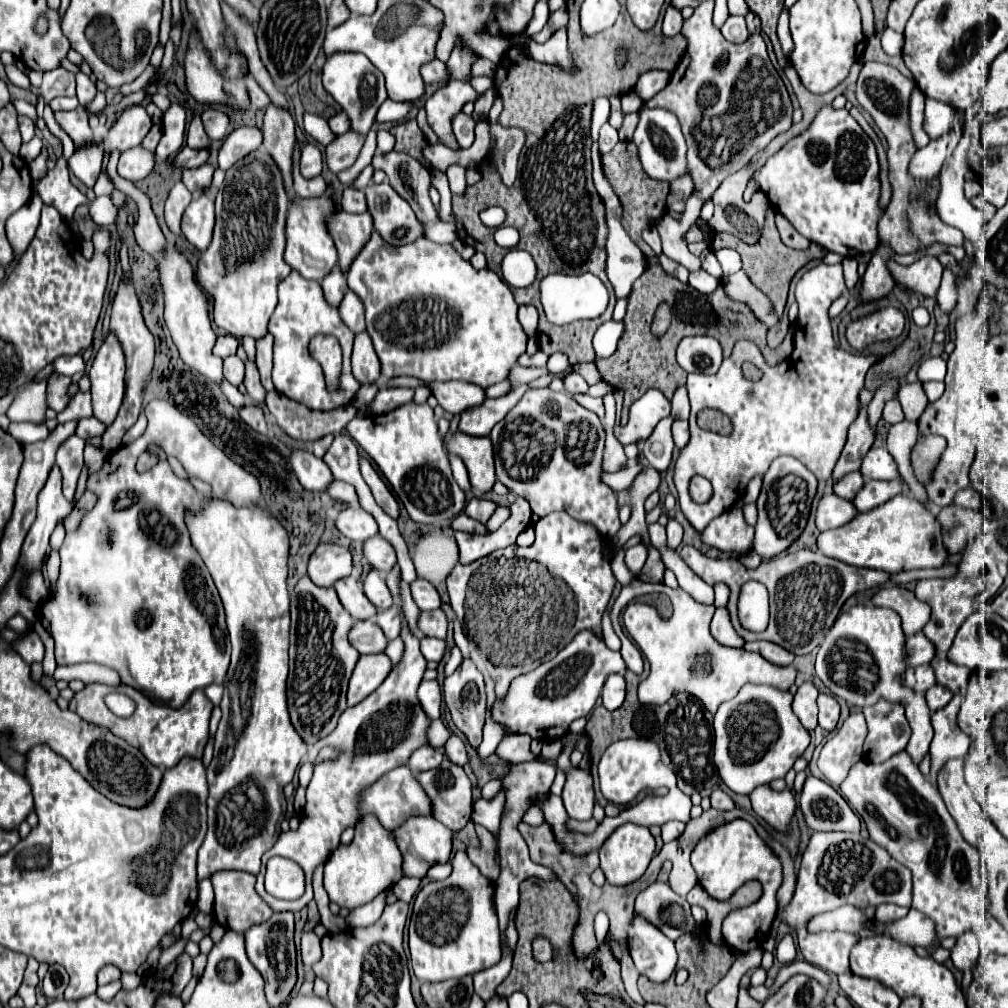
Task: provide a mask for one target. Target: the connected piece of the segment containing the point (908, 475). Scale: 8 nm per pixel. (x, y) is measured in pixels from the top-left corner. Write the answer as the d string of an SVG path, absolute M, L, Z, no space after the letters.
M901 421L895 423L889 429L889 437L887 437L887 451L893 455L893 459L897 461L899 467L899 475L905 481L907 489L921 499L925 505L927 501L927 493L923 489L923 485L917 481L915 473L913 473L913 465L911 465L911 451L917 443L917 423L913 421Z

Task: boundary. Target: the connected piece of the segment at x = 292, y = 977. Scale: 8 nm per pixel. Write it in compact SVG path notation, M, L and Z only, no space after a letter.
M273 913L265 923L245 931L247 957L265 979L265 995L271 1007L281 1007L297 983L297 953L293 943L293 913Z

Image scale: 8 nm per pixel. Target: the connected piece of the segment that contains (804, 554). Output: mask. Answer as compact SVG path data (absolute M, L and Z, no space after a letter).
M685 545L681 549L681 559L691 567L695 575L699 575L705 583L713 585L717 581L723 581L731 587L731 597L727 603L729 613L737 613L737 597L741 591L741 585L747 581L759 581L767 587L769 599L771 599L771 619L769 627L761 633L753 633L745 629L743 639L745 641L757 641L765 639L771 643L777 643L785 647L787 651L795 655L807 655L811 653L827 635L831 625L835 623L835 617L839 615L839 609L843 603L857 591L881 585L889 579L889 573L885 571L873 571L873 569L861 569L851 567L843 561L831 559L819 551L803 549L797 553L783 553L781 557L763 561L757 569L747 569L737 559L709 559L701 551L697 551L691 545Z

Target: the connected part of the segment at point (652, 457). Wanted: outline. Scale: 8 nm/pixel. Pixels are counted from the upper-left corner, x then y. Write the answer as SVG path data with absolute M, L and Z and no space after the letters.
M671 415L661 419L659 425L655 427L655 431L649 435L649 439L645 439L645 443L643 443L643 453L649 461L649 465L661 473L665 473L673 461L673 439L671 439L673 421L675 419Z

